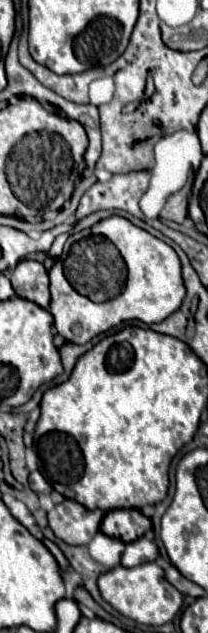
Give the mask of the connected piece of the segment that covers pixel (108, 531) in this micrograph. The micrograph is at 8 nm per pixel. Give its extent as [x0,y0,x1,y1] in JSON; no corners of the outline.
[101,509,151,543]

